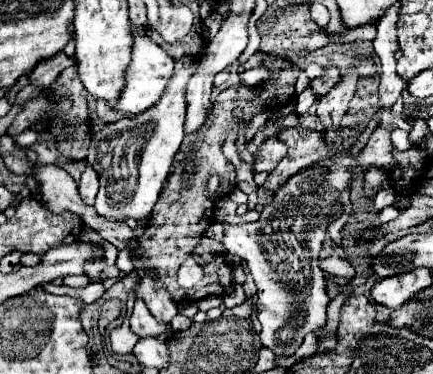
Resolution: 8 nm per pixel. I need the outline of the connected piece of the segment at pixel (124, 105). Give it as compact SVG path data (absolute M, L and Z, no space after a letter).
M133 27L133 61L131 61L131 67L127 67L127 85L125 85L123 95L119 97L119 103L115 109L137 115L137 113L143 113L149 107L153 107L161 99L161 95L173 75L173 65L175 65L175 59L169 57L157 43L153 43L147 37L143 27Z

